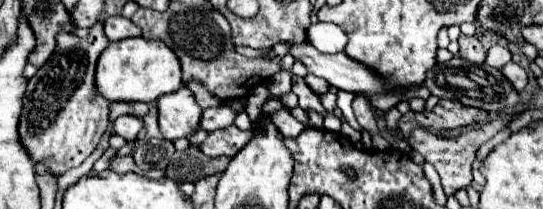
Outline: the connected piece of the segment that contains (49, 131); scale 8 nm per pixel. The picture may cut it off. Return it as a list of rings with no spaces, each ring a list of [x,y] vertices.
[[[101,21],[89,29],[85,39],[75,33],[59,31],[53,55],[29,79],[19,123],[21,141],[29,157],[35,163],[45,161],[55,175],[81,165],[93,153],[107,129],[109,101],[97,93],[95,85],[95,65],[107,45],[109,39],[103,33]]]

